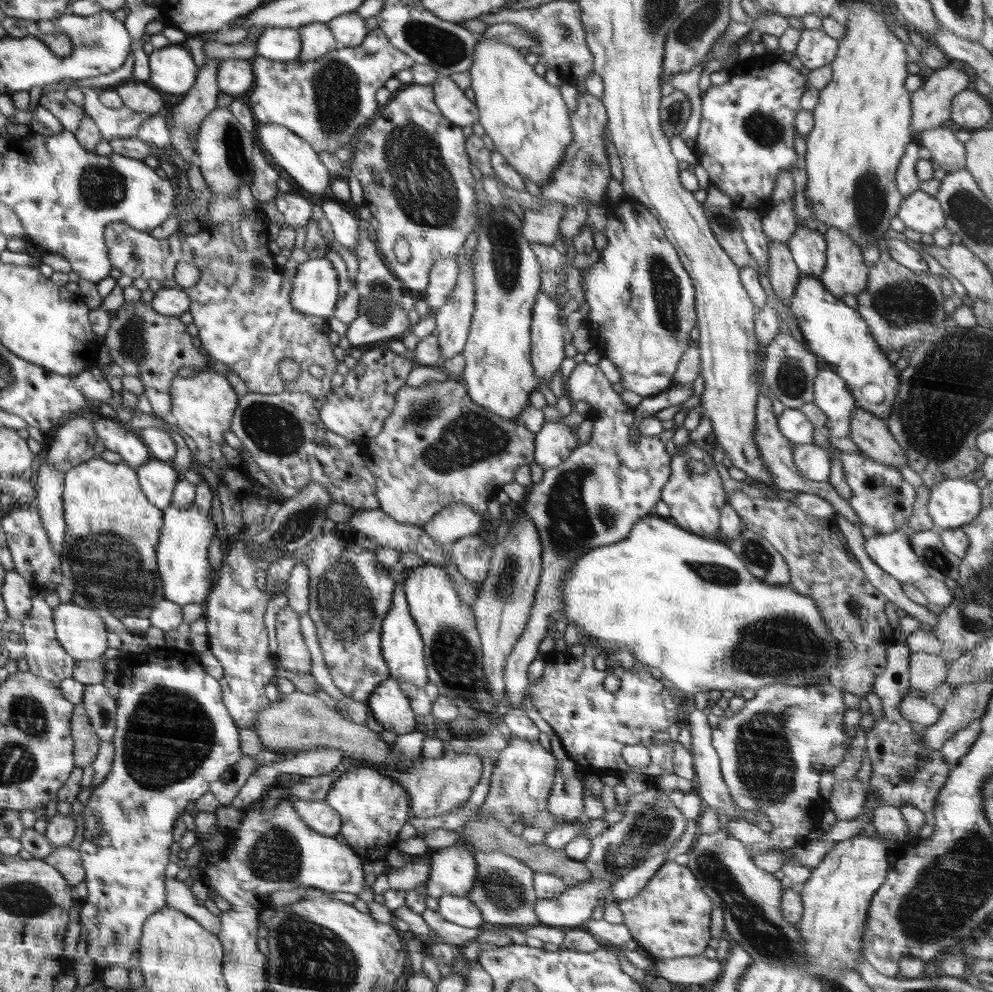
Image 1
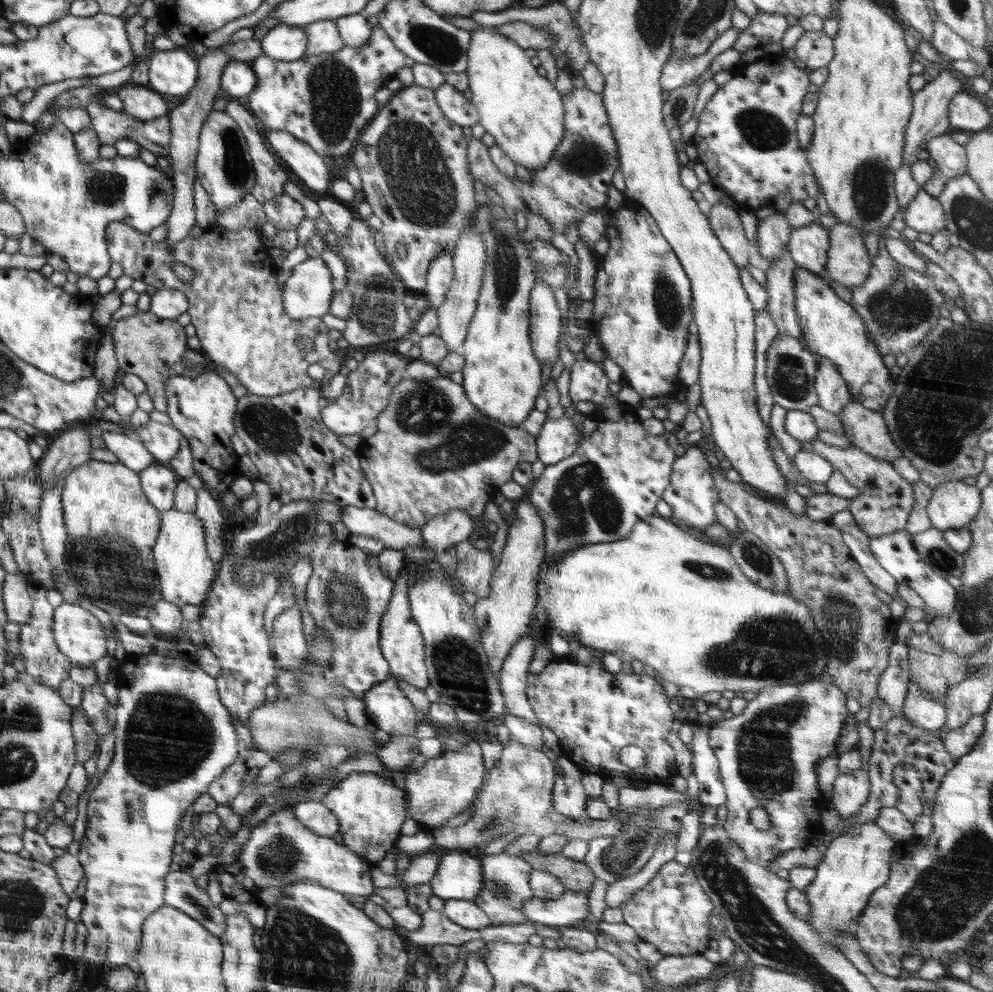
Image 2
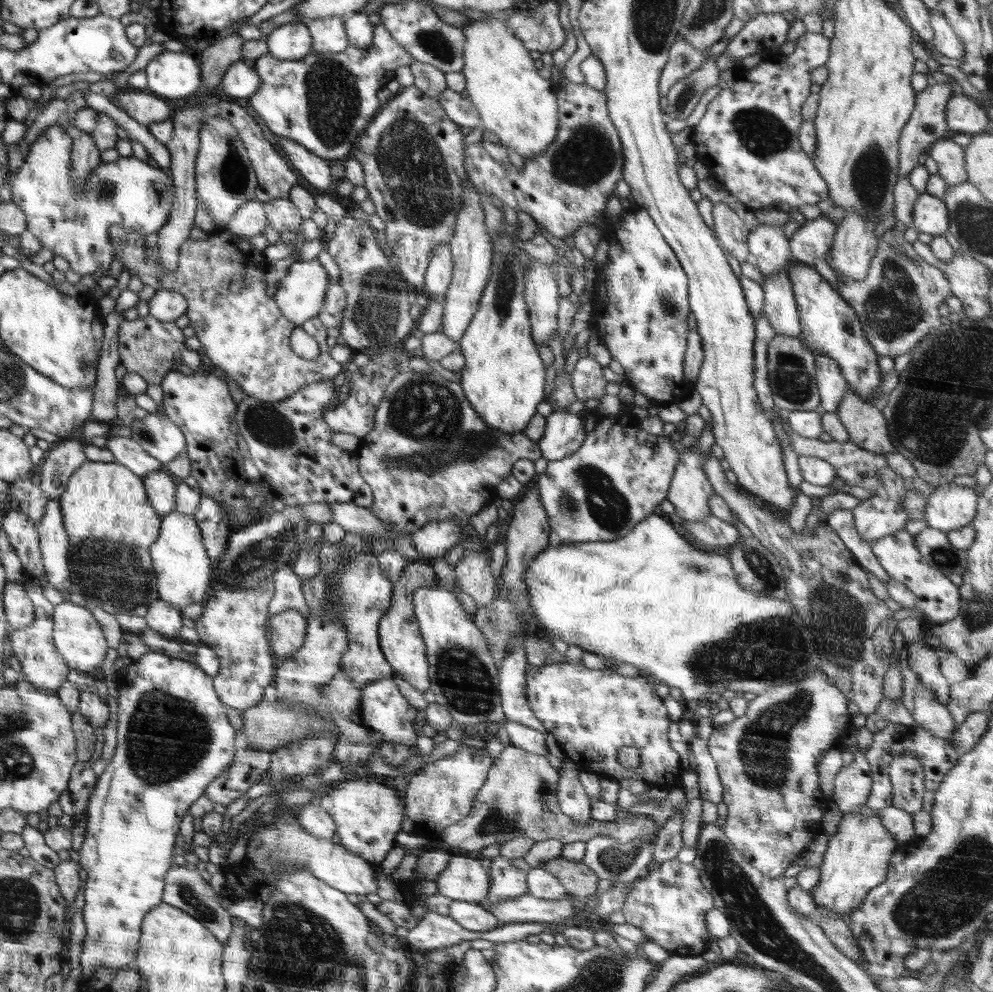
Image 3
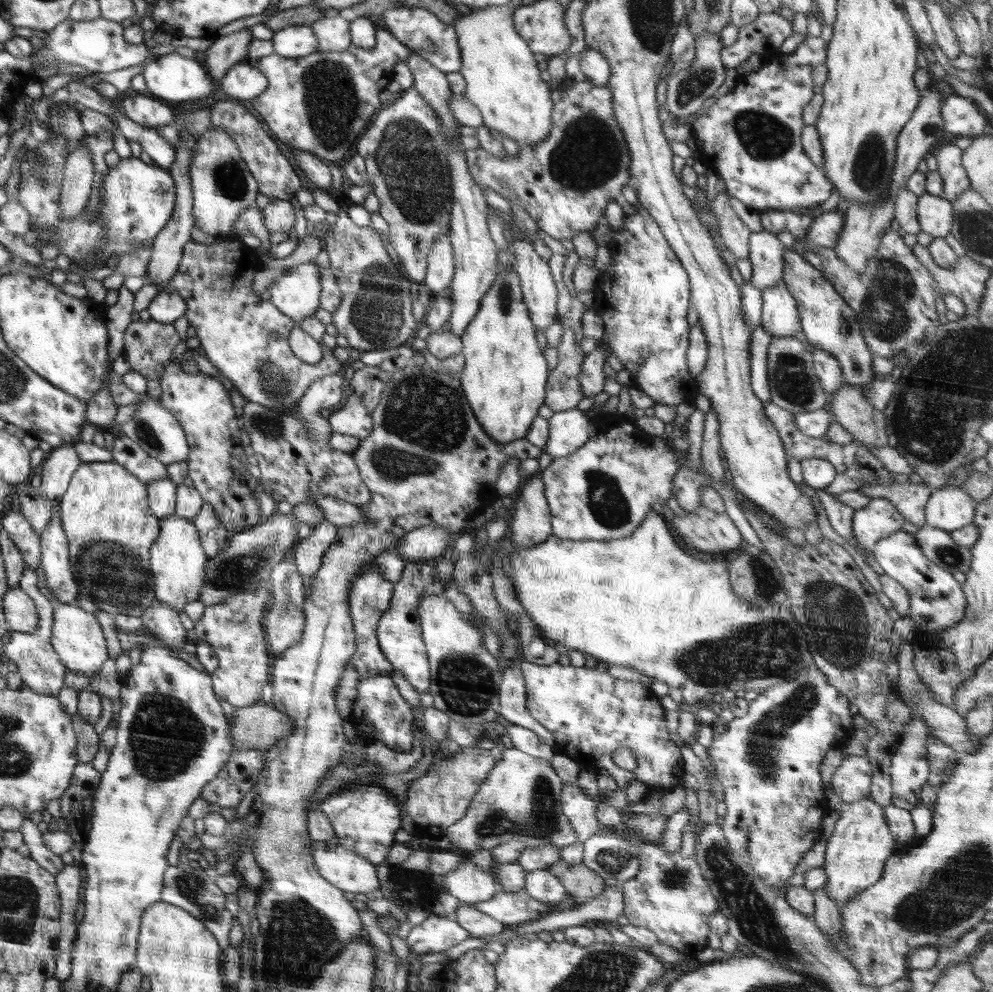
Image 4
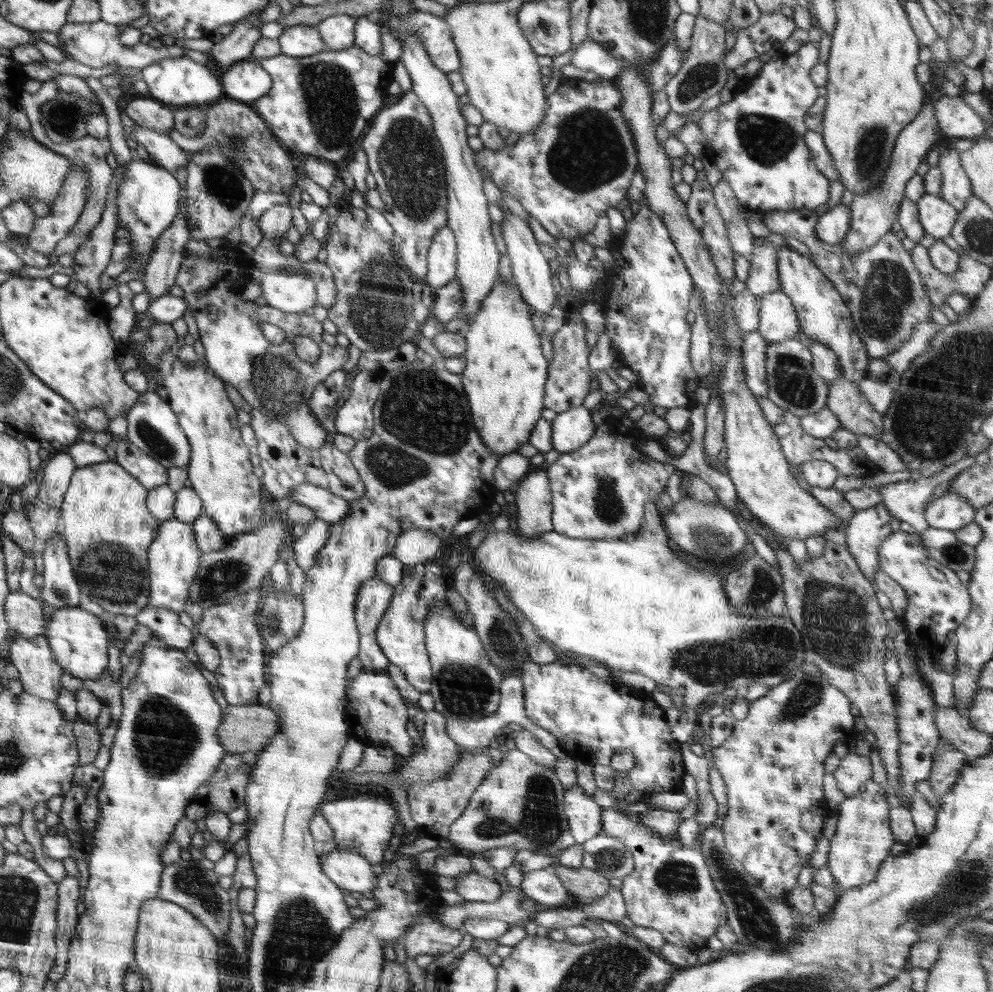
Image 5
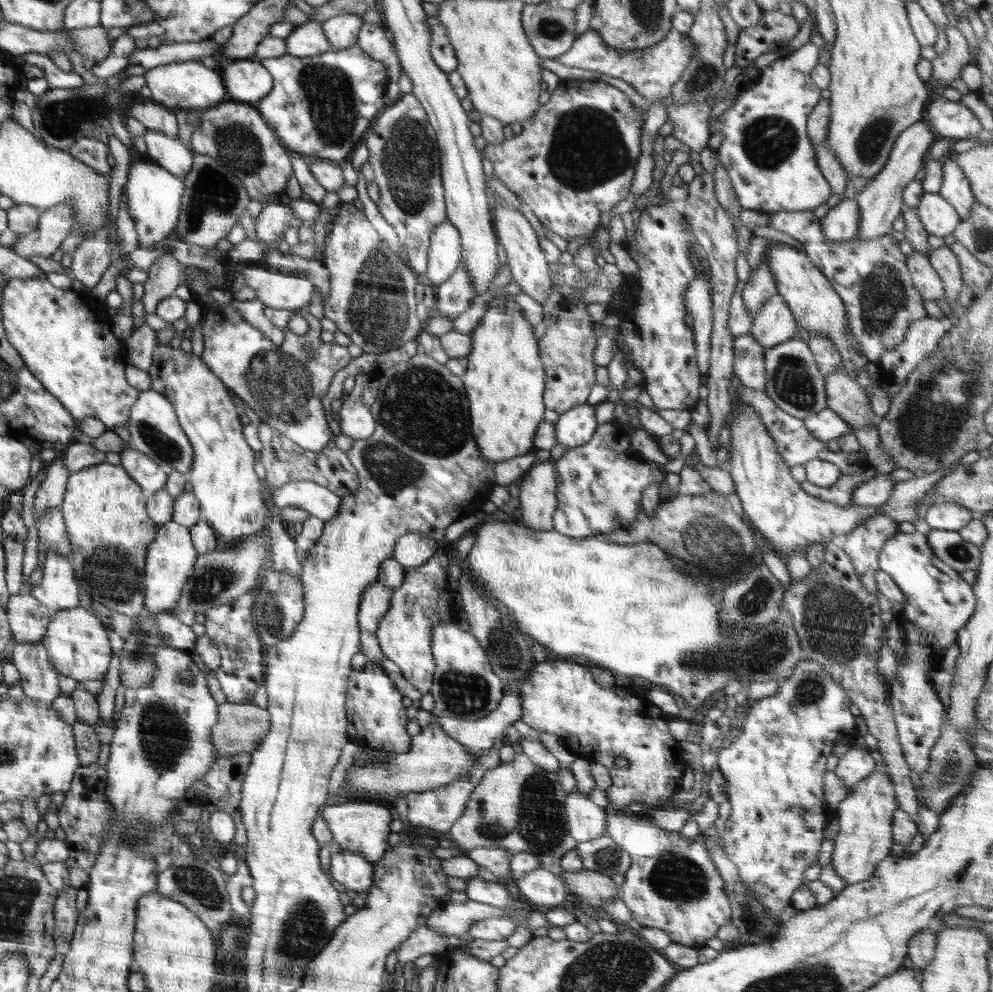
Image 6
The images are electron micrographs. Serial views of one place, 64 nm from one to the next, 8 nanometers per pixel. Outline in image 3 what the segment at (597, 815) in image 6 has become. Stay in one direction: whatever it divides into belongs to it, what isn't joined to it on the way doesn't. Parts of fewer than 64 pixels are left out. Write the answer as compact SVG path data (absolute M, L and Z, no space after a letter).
M570 759L559 768L556 796L559 809L575 823L585 825L592 820L593 802L580 782L579 771Z

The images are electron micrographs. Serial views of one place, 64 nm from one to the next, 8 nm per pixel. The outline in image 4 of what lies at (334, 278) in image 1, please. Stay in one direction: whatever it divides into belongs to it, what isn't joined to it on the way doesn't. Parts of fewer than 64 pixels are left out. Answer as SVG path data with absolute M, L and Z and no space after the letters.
M315 261L292 267L267 288L270 290L270 301L282 314L299 324L319 309L320 279Z

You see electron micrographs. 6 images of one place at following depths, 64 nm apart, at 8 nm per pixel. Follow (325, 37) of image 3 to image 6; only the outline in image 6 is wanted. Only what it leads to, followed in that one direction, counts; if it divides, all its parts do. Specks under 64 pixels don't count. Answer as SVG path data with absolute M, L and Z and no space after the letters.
M339 14L321 23L323 33L331 44L331 50L345 49L357 44L362 16L357 14Z

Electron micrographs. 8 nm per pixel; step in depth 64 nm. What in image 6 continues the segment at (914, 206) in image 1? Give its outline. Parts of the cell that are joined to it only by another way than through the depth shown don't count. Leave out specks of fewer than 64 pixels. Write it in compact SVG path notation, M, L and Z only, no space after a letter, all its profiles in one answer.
M923 193L916 214L923 228L932 236L946 237L961 222L957 211L938 193Z

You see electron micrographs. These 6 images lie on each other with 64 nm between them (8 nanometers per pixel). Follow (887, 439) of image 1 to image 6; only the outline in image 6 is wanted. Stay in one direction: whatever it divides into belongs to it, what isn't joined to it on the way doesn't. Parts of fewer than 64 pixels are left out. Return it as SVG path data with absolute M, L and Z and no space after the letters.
M842 367L825 377L825 391L827 407L847 422L852 431L878 427L865 389L856 380L848 378Z

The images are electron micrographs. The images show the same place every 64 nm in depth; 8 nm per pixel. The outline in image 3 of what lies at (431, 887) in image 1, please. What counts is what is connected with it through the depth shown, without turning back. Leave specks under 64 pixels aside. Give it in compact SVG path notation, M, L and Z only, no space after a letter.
M453 853L435 882L442 896L473 903L480 902L491 887L489 871L482 859Z

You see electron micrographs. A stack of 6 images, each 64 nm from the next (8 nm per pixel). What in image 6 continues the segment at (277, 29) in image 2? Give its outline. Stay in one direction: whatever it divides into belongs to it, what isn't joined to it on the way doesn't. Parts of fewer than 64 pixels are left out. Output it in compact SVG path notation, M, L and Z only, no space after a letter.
M306 22L296 26L285 38L286 52L304 58L331 50L331 44L323 33L321 23Z

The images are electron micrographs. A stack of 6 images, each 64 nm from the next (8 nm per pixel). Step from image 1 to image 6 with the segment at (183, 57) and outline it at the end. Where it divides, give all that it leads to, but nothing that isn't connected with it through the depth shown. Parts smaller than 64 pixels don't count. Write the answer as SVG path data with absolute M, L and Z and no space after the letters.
M183 60L156 66L147 69L144 77L153 100L166 104L166 108L180 106L188 109L206 109L218 104L224 96L227 96L222 78L214 69L206 68L200 61Z

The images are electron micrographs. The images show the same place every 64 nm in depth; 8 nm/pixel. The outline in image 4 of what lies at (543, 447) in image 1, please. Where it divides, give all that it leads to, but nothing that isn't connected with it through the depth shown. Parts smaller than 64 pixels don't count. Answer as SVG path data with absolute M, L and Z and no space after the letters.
M573 408L567 411L554 413L553 416L549 418L548 440L543 448L546 454L550 454L553 459L568 456L576 452L576 450L589 439L592 422L584 415L583 411L584 410L580 410L579 408Z

